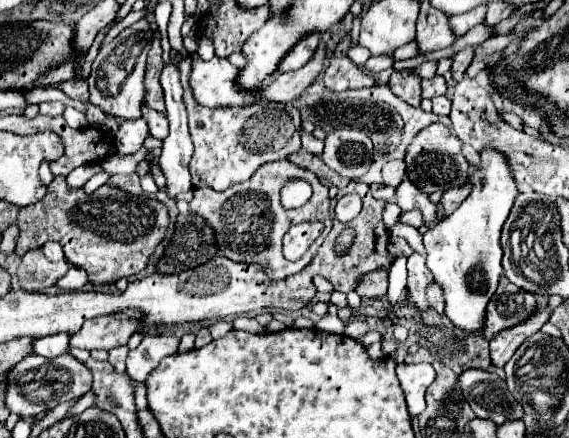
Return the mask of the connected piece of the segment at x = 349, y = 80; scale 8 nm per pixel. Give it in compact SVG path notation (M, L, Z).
M351 37L341 41L330 59L330 65L324 73L324 85L330 91L344 91L344 89L360 89L360 87L372 87L376 81L358 69L346 55L346 51L352 47Z

